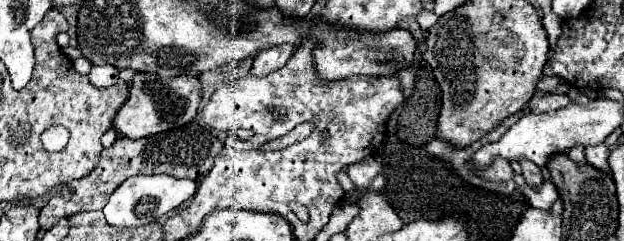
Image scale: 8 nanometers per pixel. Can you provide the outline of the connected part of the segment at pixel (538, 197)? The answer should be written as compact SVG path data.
M513 174L513 180L515 180L515 184L523 190L525 198L531 202L533 208L551 210L553 202L559 198L559 192L557 192L557 188L555 188L551 182L545 182L545 184L539 186L539 188L529 188L529 186L525 184L525 180L521 178L521 174Z

